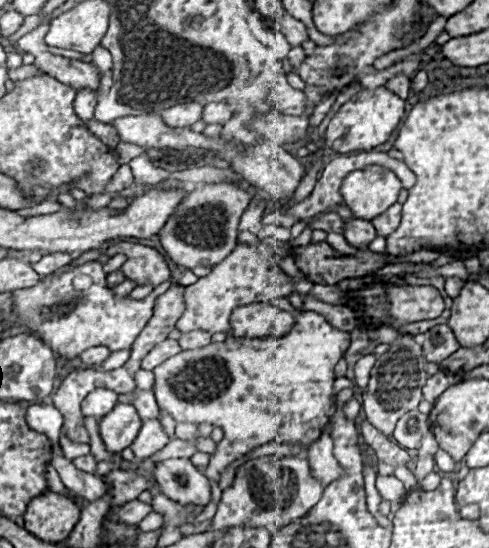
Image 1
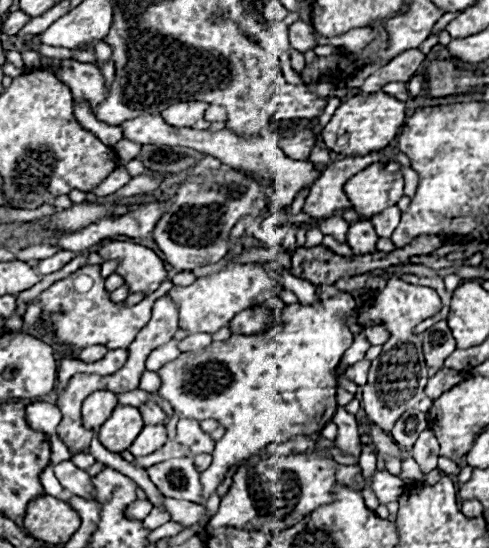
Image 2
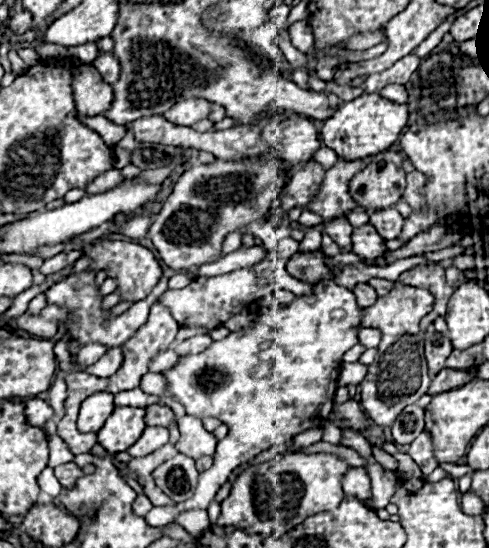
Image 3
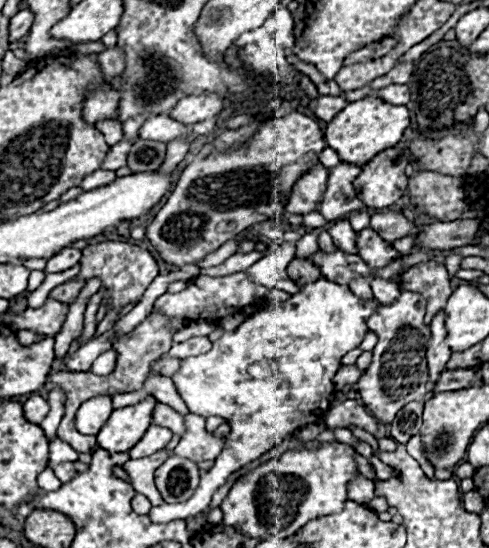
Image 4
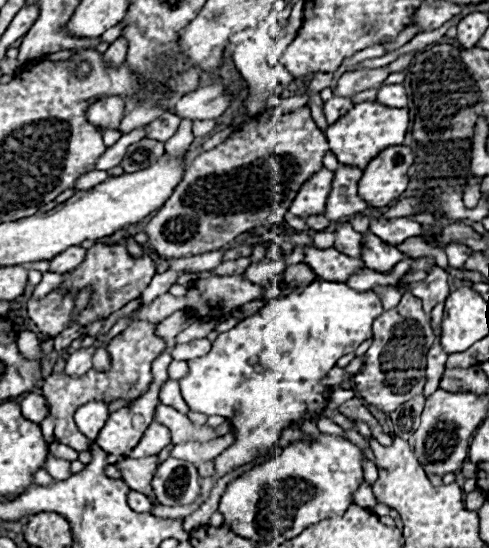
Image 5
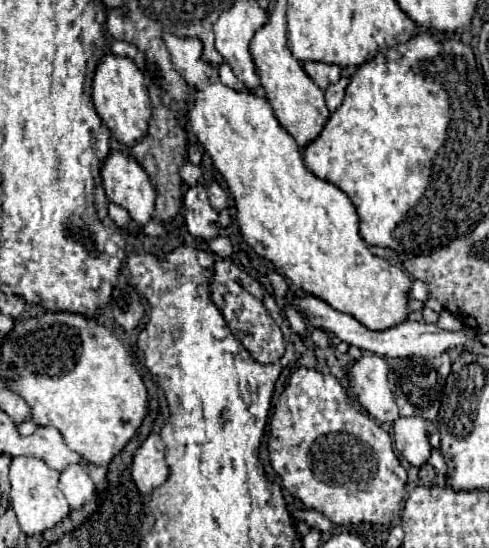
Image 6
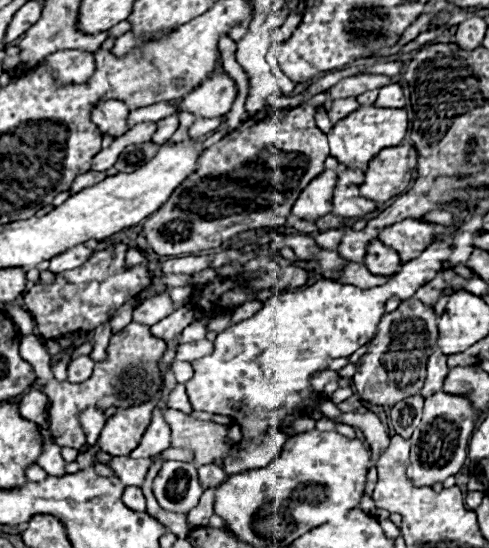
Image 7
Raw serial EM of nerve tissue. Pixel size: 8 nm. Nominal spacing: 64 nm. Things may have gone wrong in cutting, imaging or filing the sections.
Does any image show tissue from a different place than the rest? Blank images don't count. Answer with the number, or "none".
6

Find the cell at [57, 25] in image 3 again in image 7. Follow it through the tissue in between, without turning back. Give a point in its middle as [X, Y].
[107, 3]

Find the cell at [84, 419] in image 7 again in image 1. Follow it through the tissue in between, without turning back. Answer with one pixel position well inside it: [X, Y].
[98, 403]

